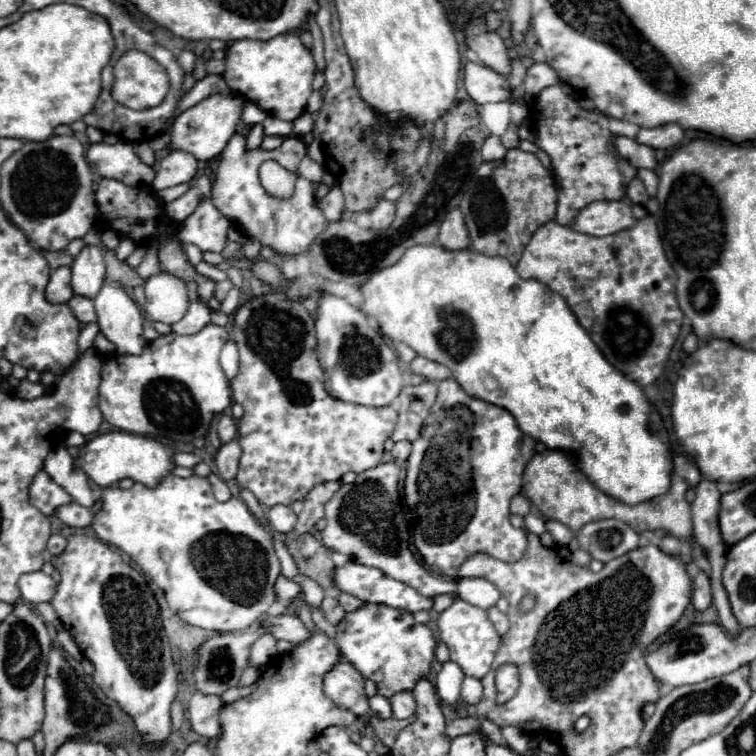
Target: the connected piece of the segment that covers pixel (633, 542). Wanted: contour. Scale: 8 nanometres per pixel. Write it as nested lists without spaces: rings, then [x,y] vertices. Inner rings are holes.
[[[603,519],[587,523],[579,533],[579,547],[587,549],[593,559],[607,563],[623,553],[639,547],[639,533],[619,519]]]

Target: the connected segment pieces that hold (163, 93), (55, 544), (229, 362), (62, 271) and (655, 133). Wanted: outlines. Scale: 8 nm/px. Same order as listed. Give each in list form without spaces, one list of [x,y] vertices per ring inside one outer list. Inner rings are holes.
[[[131,49],[119,57],[119,61],[113,67],[113,75],[115,75],[115,83],[111,89],[113,99],[135,111],[159,105],[169,93],[169,79],[167,79],[165,69],[147,53],[141,53],[135,49]]]
[[[51,535],[51,537],[49,537],[49,543],[47,543],[47,549],[49,549],[53,555],[59,555],[59,553],[63,553],[65,545],[67,545],[67,539],[65,539],[65,537],[61,537],[61,535]]]
[[[227,341],[221,351],[221,367],[229,379],[233,379],[235,373],[239,371],[239,355],[237,355],[237,345],[233,341]]]
[[[59,267],[51,273],[51,281],[45,289],[45,297],[51,303],[67,303],[73,297],[71,269],[69,267]]]
[[[667,123],[659,127],[641,127],[637,133],[637,141],[643,145],[649,145],[653,149],[669,149],[677,147],[683,141],[685,133],[677,123]]]

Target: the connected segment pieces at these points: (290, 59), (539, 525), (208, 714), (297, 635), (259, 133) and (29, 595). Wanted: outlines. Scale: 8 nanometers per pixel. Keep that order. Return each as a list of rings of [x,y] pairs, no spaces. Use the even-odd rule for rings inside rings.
[[[295,33],[279,35],[269,41],[241,39],[227,47],[225,57],[225,81],[227,85],[241,93],[245,99],[259,105],[267,115],[295,121],[307,107],[311,95],[311,81],[315,73],[315,61],[311,51],[307,51]]]
[[[529,513],[529,515],[525,517],[525,529],[531,531],[531,533],[535,533],[535,535],[541,535],[541,533],[545,531],[545,519],[539,517],[539,515]]]
[[[199,691],[189,701],[189,723],[195,733],[201,737],[213,739],[221,735],[219,713],[223,709],[223,701],[217,695],[201,695]]]
[[[269,615],[269,617],[263,619],[263,623],[269,625],[269,633],[275,633],[275,637],[285,639],[293,645],[301,645],[313,635],[313,631],[299,617]]]
[[[251,125],[251,129],[249,129],[249,135],[247,135],[247,147],[249,149],[255,149],[255,147],[259,147],[261,145],[261,141],[263,141],[263,137],[265,137],[265,133],[263,133],[263,125]]]
[[[33,571],[19,577],[19,589],[21,589],[21,599],[25,603],[39,605],[43,601],[51,601],[57,585],[43,571]]]

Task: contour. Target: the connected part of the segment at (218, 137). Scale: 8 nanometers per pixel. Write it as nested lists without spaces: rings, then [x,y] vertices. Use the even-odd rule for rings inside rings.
[[[211,95],[197,103],[195,107],[185,109],[181,115],[175,117],[169,133],[171,133],[171,143],[169,149],[179,149],[185,153],[191,153],[197,161],[211,161],[221,151],[225,149],[227,141],[235,133],[239,121],[241,121],[241,107],[243,99],[241,97],[225,97],[225,95]]]

